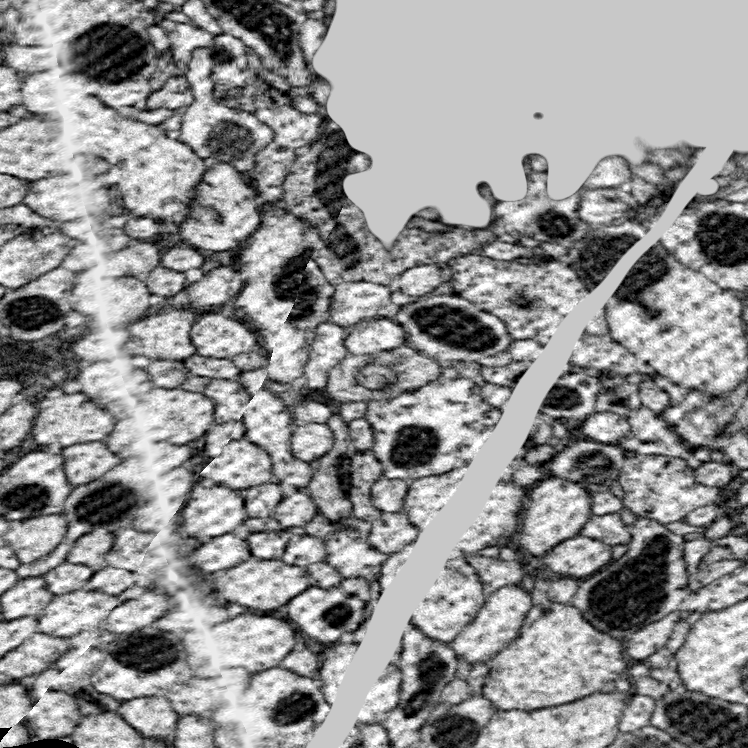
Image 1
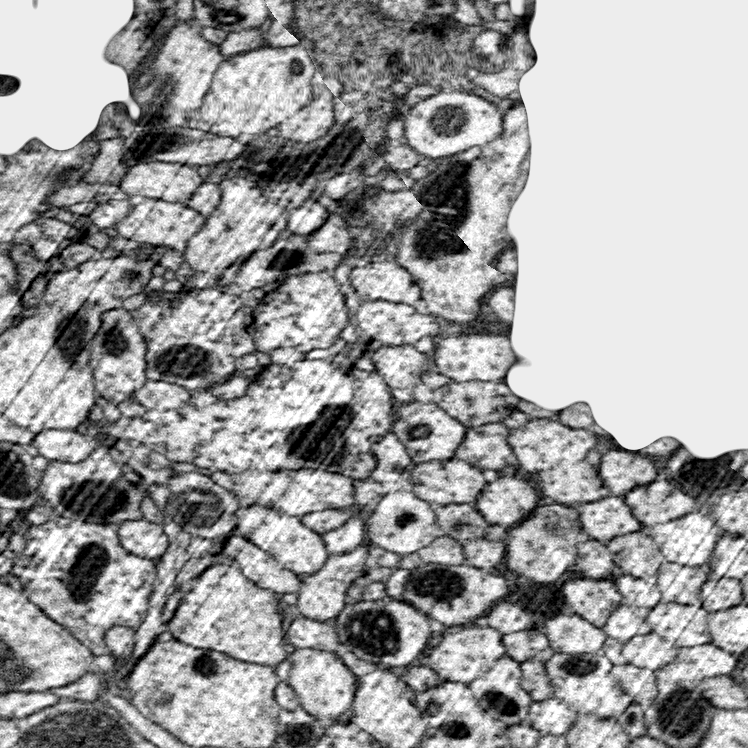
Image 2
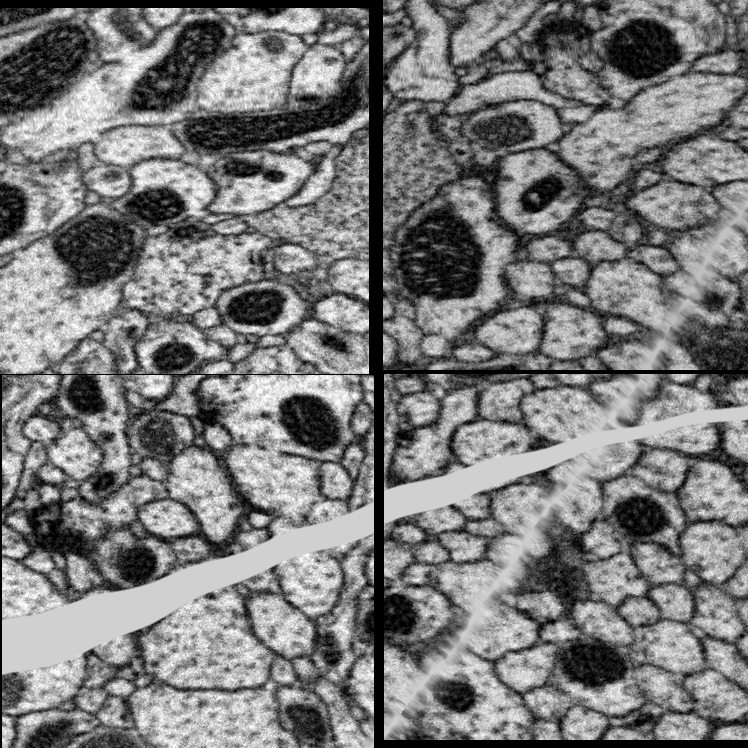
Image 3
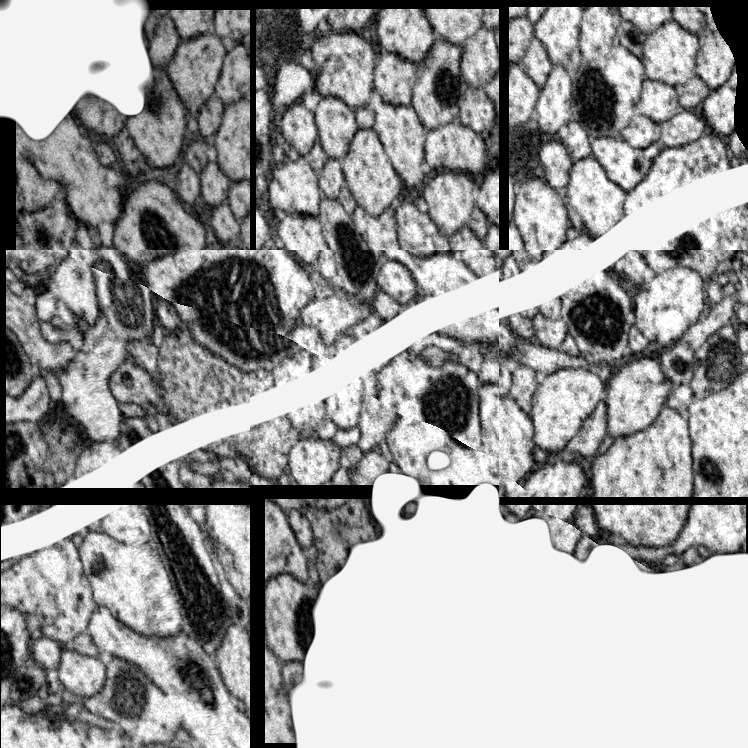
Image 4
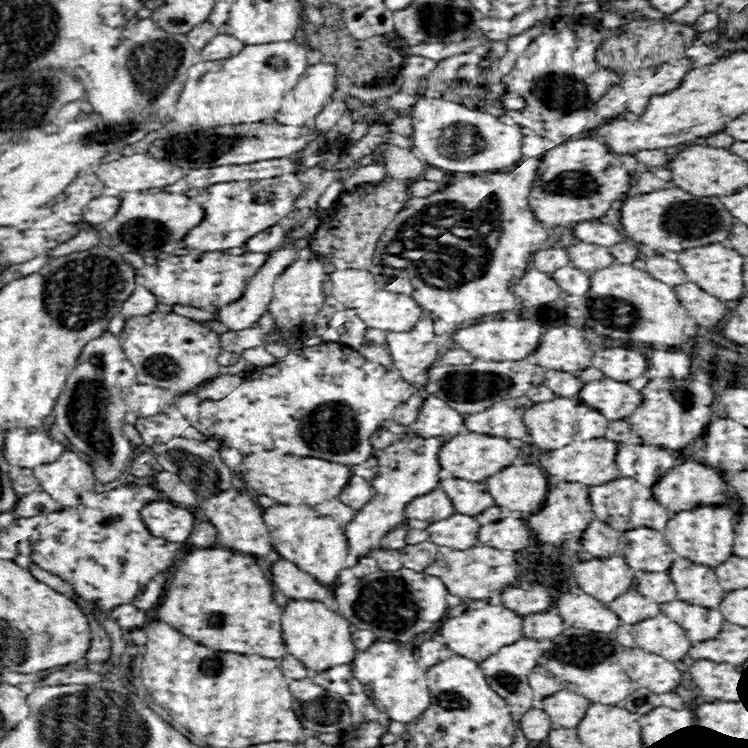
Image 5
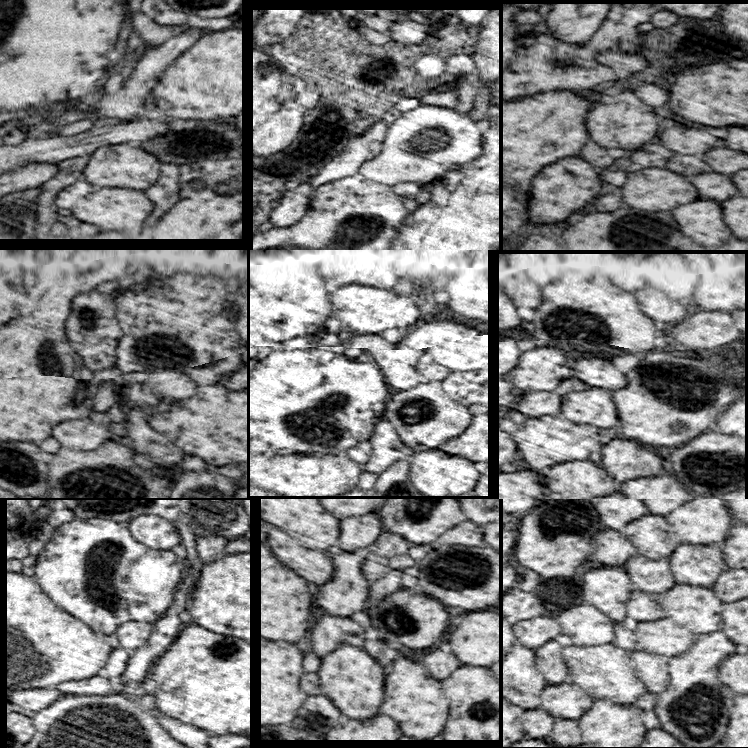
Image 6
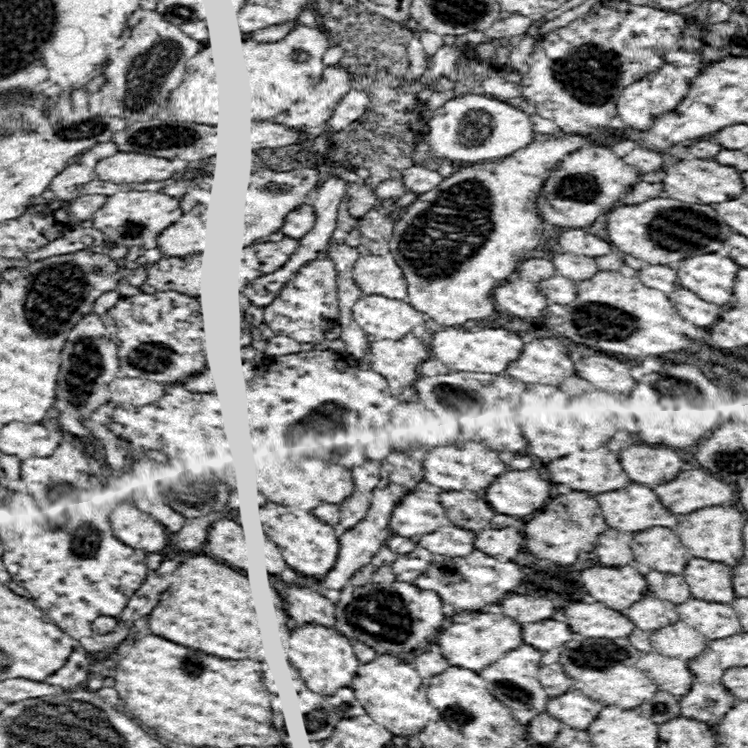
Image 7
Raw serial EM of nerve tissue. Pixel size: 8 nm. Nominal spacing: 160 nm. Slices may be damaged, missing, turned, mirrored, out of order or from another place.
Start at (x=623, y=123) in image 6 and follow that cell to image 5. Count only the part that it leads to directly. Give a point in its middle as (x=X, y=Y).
(x=647, y=39)

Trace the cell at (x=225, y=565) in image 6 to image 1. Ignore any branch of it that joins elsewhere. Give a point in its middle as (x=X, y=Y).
(x=556, y=659)

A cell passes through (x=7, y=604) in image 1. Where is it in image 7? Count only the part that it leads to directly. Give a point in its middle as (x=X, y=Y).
(x=711, y=582)

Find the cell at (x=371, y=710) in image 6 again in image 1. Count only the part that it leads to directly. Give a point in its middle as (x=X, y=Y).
(x=502, y=613)

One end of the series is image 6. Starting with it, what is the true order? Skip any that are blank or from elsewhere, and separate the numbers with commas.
6, 2, 7, 5, 4, 3, 1

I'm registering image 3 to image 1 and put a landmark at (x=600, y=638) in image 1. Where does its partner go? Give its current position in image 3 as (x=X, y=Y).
(x=160, y=635)

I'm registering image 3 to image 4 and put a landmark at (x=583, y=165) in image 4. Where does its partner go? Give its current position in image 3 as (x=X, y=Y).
(x=527, y=632)

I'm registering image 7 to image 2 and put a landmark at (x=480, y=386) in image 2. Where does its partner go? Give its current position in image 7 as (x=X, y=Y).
(x=472, y=379)

